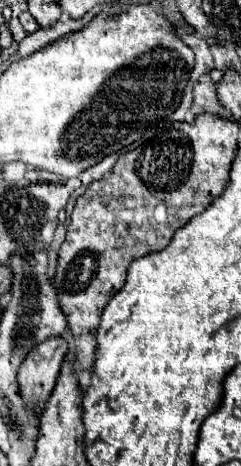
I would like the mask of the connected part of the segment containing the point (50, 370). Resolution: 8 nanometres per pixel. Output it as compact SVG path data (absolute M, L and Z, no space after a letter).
M49 338L37 344L19 368L19 386L27 402L45 404L55 388L63 356L69 354L69 346L63 338Z

